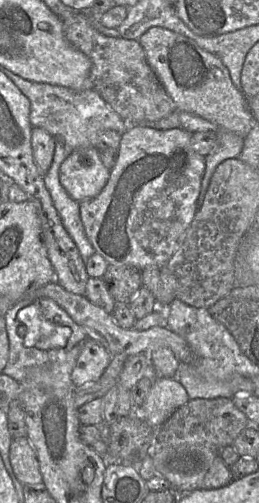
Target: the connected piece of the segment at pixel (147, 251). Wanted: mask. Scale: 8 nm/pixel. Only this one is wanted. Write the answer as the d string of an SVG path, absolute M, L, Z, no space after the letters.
M147 126L131 127L124 134L119 145L118 158L111 170L110 177L103 190L94 198L80 202L80 216L85 229L85 234L95 249L95 253L102 256L108 264L115 266L130 266L143 270L150 266L164 266L175 253L185 231L191 224L197 211L197 200L201 190L201 180L205 170L205 159L195 152L191 146L192 134L180 128L159 130Z

